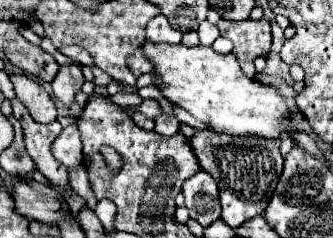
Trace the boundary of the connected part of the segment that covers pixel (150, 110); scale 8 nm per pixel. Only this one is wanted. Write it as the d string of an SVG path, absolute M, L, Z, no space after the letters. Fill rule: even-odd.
M145 99L141 105L137 105L137 107L125 107L125 113L129 115L129 117L133 117L135 113L141 113L141 115L145 115L147 119L157 119L159 115L161 115L161 107L159 107L159 103L155 101L155 99Z

